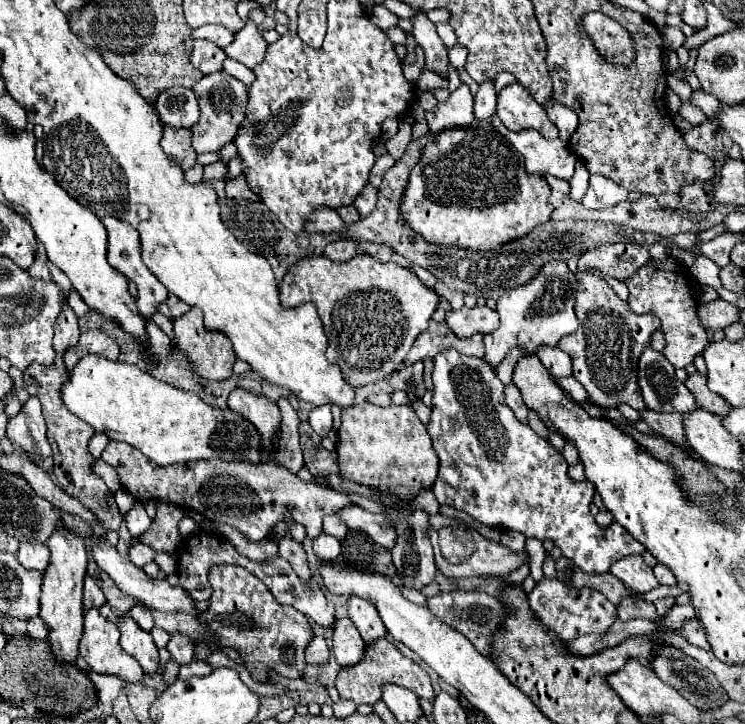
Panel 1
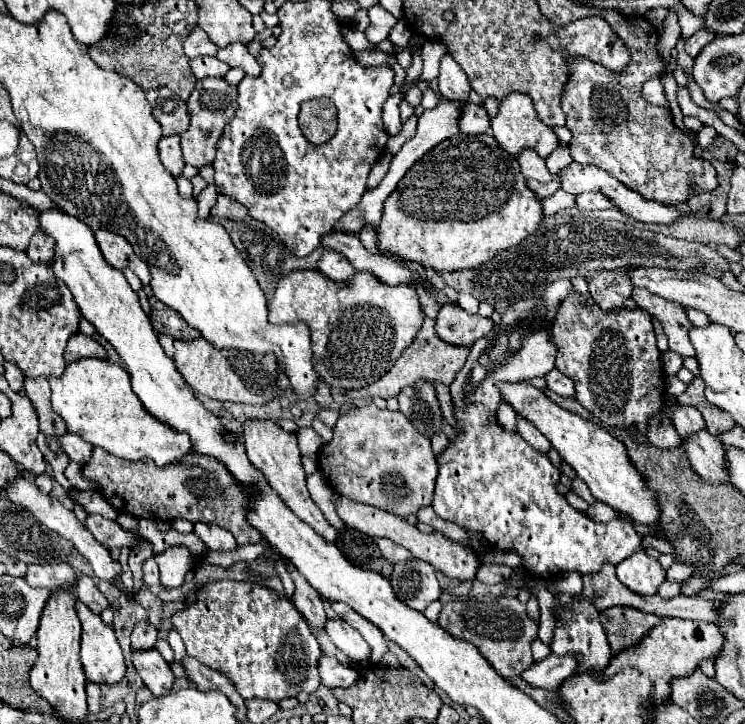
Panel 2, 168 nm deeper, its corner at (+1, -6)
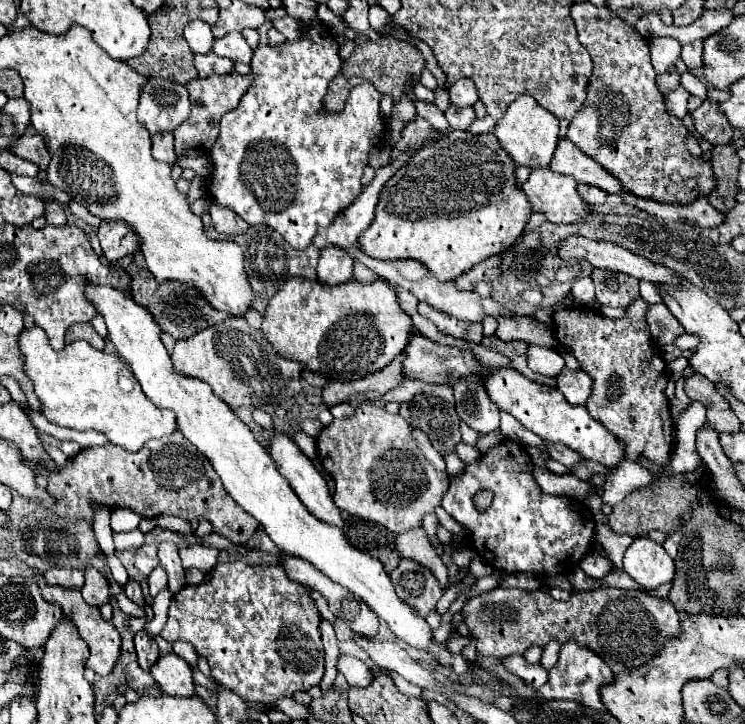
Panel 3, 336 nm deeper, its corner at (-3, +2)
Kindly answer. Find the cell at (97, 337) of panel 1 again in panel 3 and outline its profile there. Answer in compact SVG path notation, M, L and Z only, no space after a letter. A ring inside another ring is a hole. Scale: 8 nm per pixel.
M74 323L74 327L70 327L70 331L66 331L66 343L74 343L80 339L88 341L96 349L104 349L104 339L94 331L94 327L90 323Z

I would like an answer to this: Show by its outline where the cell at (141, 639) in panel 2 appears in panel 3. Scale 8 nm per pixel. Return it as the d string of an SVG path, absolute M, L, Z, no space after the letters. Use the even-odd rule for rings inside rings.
M138 631L136 633L136 653L138 653L140 667L146 673L150 673L150 667L156 663L156 659L160 657L160 653L158 653L156 641L150 635L146 635L144 631Z

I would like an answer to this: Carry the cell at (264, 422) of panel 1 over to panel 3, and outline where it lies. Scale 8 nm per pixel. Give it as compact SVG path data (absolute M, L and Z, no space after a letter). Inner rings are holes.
M276 435L272 437L272 443L270 443L270 457L274 459L278 471L290 481L290 487L296 491L296 495L300 497L300 501L306 505L306 509L320 521L324 523L330 523L330 525L336 525L336 527L342 527L342 515L340 515L340 509L336 507L336 503L332 501L332 495L330 495L330 489L328 489L328 483L326 479L314 469L312 461L306 459L306 455L302 455L302 451L296 447L296 443L286 437L286 435Z

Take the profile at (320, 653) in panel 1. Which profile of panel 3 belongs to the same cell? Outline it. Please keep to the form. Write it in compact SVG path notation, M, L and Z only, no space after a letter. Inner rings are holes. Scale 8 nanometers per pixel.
M340 655L340 659L338 659L338 671L346 677L346 681L352 687L366 687L374 679L372 671L360 659L348 657L348 655Z

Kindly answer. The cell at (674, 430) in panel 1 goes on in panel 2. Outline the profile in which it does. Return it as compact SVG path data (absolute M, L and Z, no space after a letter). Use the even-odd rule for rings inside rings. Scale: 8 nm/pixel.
M708 429L698 431L698 435L690 435L690 439L682 439L680 447L686 451L686 457L698 475L712 483L728 483L722 445L714 435L708 433Z

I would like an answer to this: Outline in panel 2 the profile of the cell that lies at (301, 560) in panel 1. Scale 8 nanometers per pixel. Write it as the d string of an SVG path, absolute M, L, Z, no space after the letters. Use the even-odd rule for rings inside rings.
M290 563L286 565L288 573L292 575L292 581L296 585L294 595L292 595L292 603L294 607L308 619L308 623L316 629L324 629L324 621L326 621L326 613L322 609L322 599L320 595L306 583L306 579L302 579L302 575L298 575L298 569L294 569Z

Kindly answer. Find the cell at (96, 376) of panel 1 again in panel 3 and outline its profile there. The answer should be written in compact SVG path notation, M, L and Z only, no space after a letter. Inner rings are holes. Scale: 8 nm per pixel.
M38 325L24 327L18 345L24 357L24 373L32 381L40 411L50 423L76 431L100 431L128 451L138 451L146 441L160 439L176 429L174 413L154 407L140 391L140 383L128 371L128 365L116 355L98 351L86 341L74 341L62 351L54 351Z

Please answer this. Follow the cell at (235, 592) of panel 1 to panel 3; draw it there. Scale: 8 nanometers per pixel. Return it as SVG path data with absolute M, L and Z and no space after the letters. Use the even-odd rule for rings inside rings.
M244 561L218 563L212 573L194 589L186 585L172 597L168 621L160 637L174 643L176 639L188 641L208 661L212 679L230 687L236 695L248 701L274 703L282 697L292 697L296 691L306 691L320 685L324 675L324 647L320 641L320 611L302 583L294 583L282 563L248 565Z

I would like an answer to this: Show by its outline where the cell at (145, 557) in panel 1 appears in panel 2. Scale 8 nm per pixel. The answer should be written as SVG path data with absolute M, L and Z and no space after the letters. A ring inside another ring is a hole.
M170 547L154 555L160 567L160 581L164 587L180 587L186 573L192 569L192 553L186 547Z

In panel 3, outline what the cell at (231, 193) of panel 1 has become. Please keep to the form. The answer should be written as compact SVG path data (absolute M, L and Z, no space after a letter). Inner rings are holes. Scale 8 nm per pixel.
M216 203L210 207L210 217L212 217L214 229L224 235L238 235L248 229L248 223L242 217L238 217L234 211Z

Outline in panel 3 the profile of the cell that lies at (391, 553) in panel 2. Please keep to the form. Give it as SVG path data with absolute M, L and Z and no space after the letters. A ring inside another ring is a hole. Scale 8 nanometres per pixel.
M410 529L402 535L396 537L396 547L398 553L402 557L410 557L418 563L422 563L424 567L428 567L432 571L432 575L438 579L440 587L446 591L450 581L448 581L448 569L444 565L444 561L440 559L440 555L434 551L434 547L430 545L424 529Z

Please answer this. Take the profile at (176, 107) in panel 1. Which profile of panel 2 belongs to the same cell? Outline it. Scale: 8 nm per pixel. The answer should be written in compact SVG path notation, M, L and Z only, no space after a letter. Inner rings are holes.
M168 87L152 89L146 93L148 101L152 103L152 113L156 121L162 125L162 135L174 135L184 133L190 123L190 113L186 103L174 95Z

